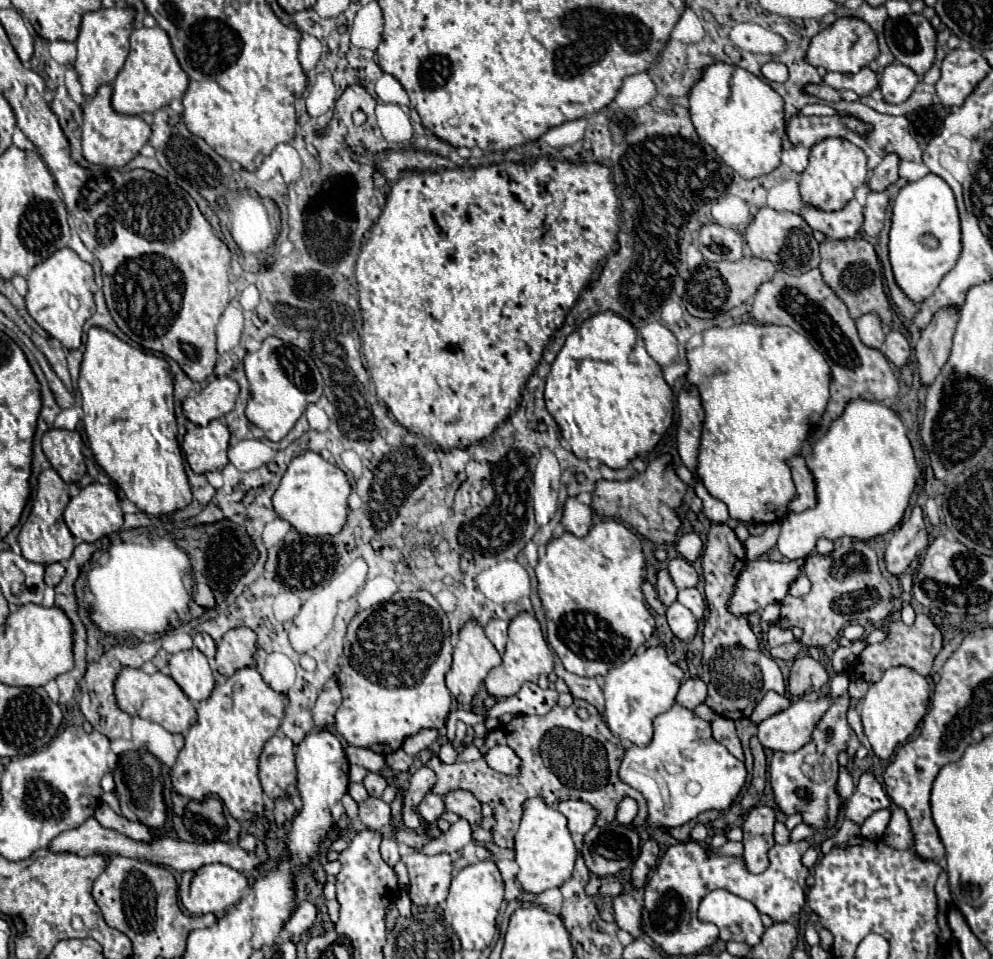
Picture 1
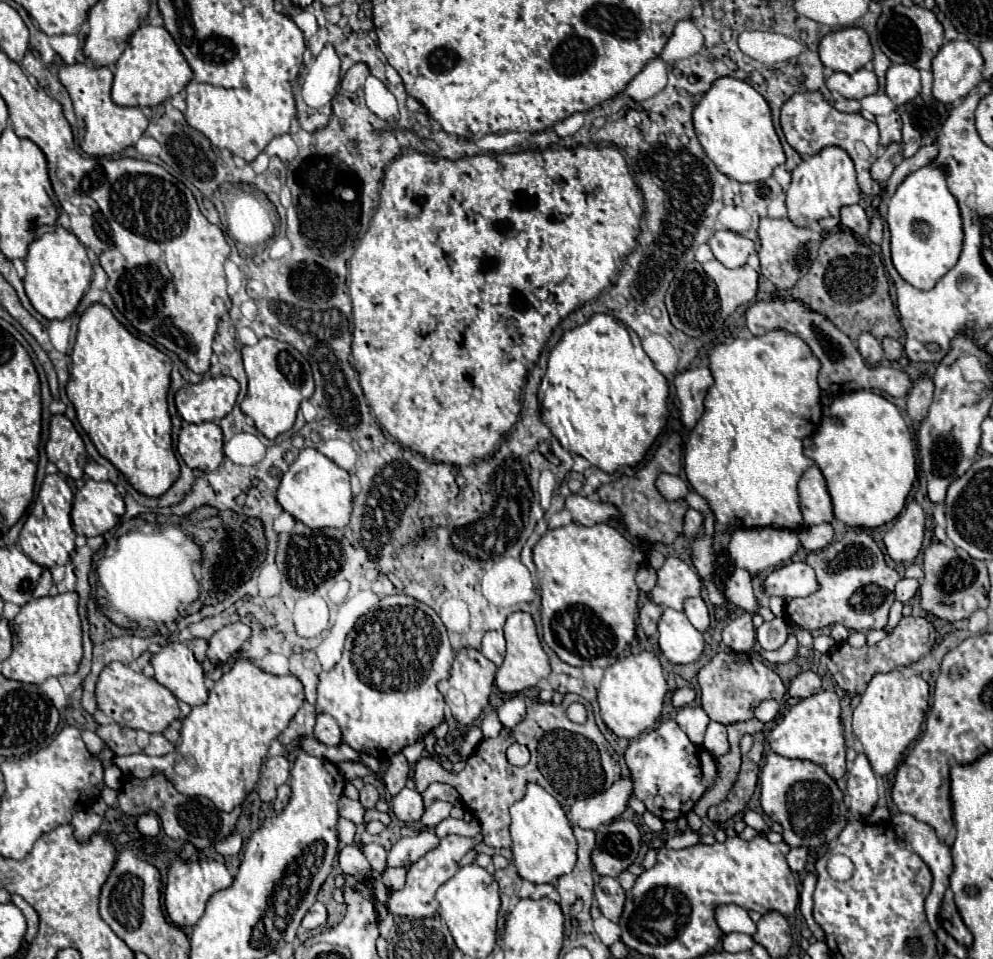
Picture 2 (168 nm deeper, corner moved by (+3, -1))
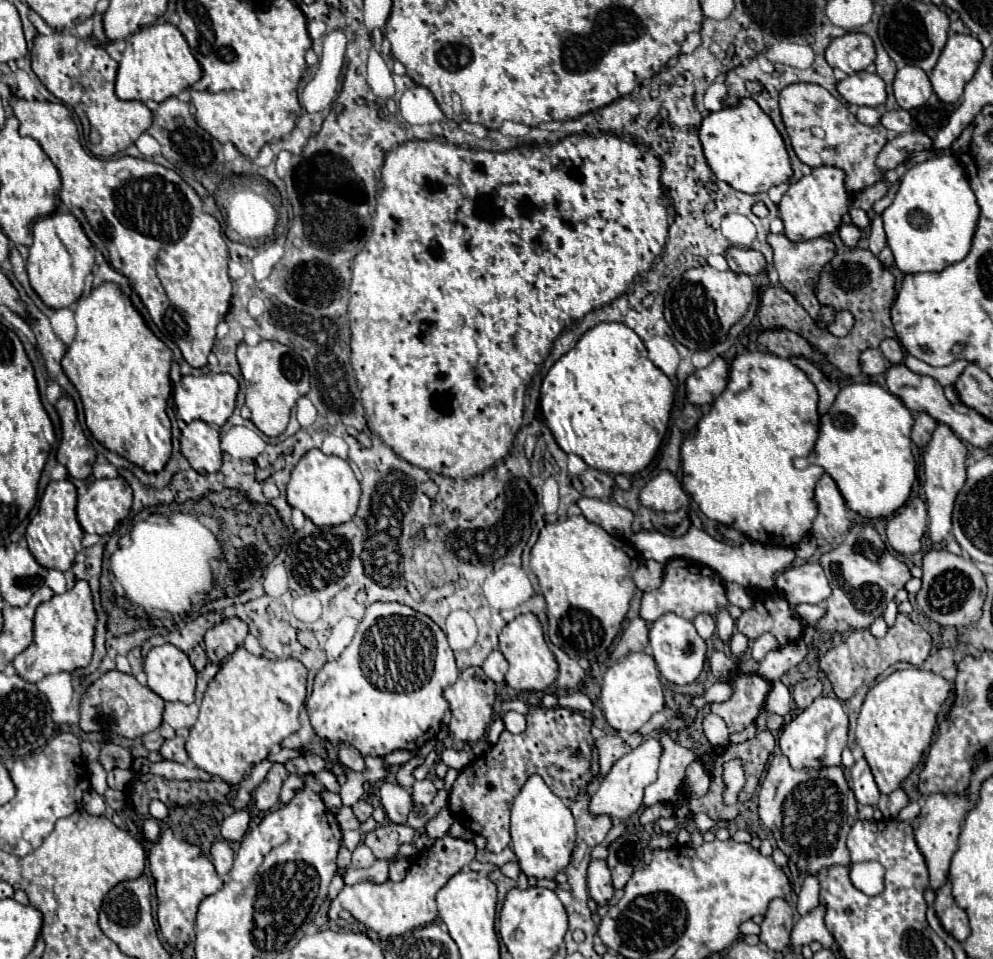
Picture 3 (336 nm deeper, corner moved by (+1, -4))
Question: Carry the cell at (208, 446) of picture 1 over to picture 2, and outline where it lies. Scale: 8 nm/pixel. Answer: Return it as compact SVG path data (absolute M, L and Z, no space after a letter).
M217 423L185 425L179 433L177 451L191 469L215 471L223 463L223 433Z

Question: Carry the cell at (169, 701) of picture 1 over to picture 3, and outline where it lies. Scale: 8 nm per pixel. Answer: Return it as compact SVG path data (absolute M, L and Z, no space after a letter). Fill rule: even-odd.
M111 670L97 678L85 692L79 702L79 728L83 732L113 732L125 738L139 738L151 730L157 730L163 722L165 702L147 686L141 686L131 674L123 674L119 670ZM121 698L127 704L123 716L113 716L109 710L109 700Z

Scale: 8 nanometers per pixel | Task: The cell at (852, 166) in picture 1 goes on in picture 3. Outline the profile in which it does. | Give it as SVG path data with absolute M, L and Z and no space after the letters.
M833 166L813 168L809 176L803 176L795 184L791 184L779 202L779 216L785 226L785 236L791 242L803 242L835 234L841 224L841 216L847 212L849 196L843 190L843 170Z

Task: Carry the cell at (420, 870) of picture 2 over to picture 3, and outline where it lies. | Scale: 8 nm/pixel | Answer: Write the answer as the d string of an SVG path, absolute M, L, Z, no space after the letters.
M443 836L435 840L435 844L425 850L425 854L421 852L411 862L411 868L407 870L407 876L401 882L387 880L383 884L363 882L355 886L345 886L339 892L339 896L331 902L329 918L337 918L341 910L347 910L357 922L377 932L381 940L397 938L413 928L427 926L437 918L437 906L435 906L437 890L445 886L451 876L455 876L461 870L467 870L467 866L475 858L475 850L477 848L473 842L463 842L459 838Z

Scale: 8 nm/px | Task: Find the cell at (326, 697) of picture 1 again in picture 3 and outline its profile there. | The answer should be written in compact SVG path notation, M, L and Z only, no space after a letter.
M335 746L335 748L339 752L339 760L347 768L351 768L355 772L363 772L365 770L365 760L363 760L363 756L353 746Z

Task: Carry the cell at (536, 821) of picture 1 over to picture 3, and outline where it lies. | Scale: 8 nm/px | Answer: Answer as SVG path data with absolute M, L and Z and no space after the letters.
M533 774L525 786L521 788L521 792L517 794L517 798L513 800L511 806L511 848L521 864L521 872L525 876L535 876L535 878L555 878L557 872L565 870L569 860L571 860L571 852L575 848L575 822L573 822L573 814L571 810L561 802L559 796L555 796L547 784L543 782L543 778L539 774Z

